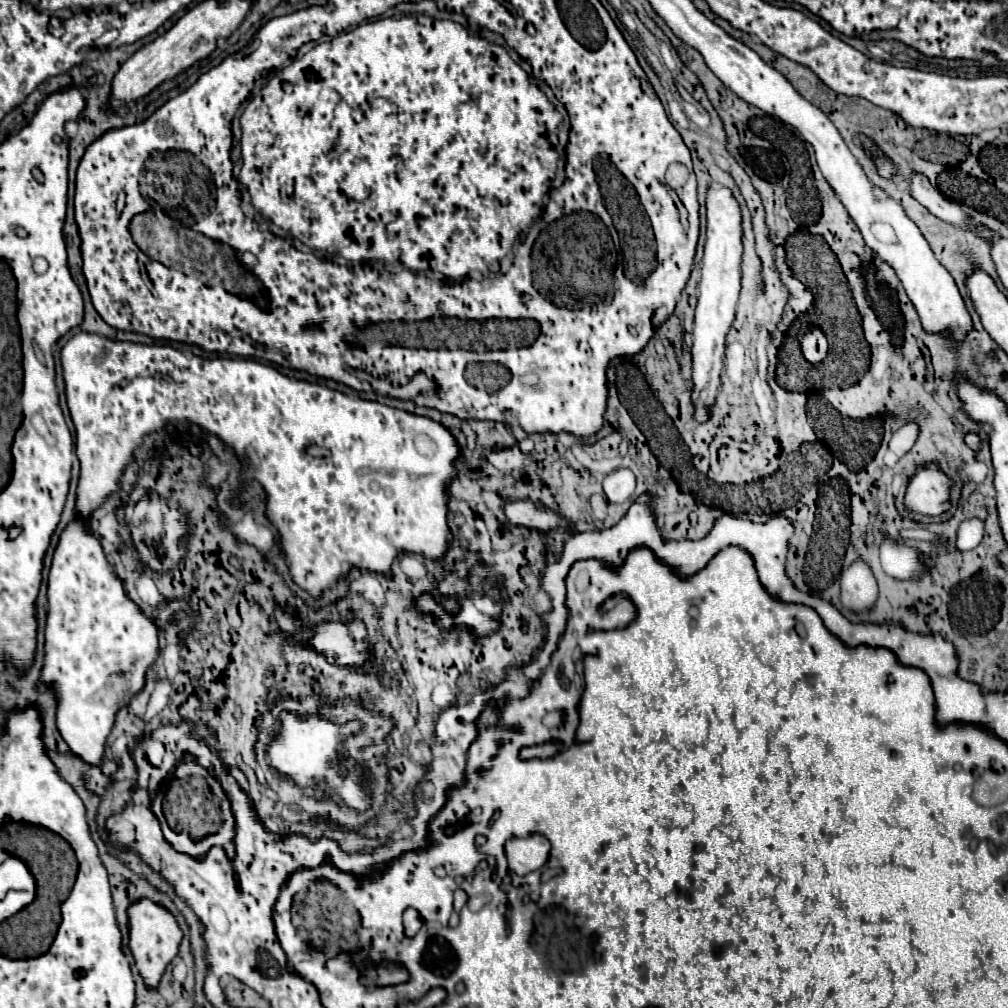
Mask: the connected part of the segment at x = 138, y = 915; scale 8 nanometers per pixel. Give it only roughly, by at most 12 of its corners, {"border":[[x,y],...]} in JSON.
{"border":[[138,898],[128,906],[130,952],[156,990],[178,954],[172,912]]}

